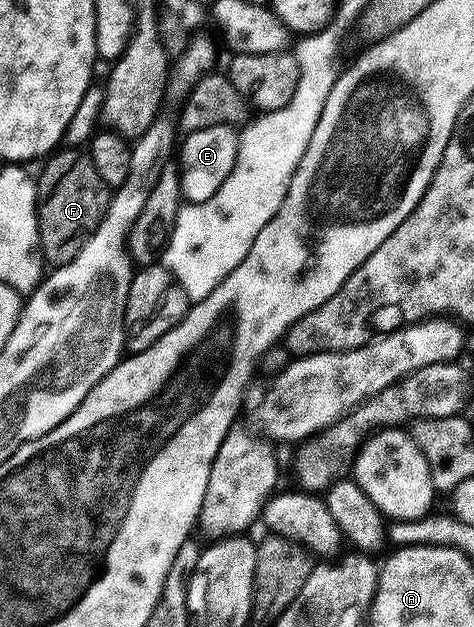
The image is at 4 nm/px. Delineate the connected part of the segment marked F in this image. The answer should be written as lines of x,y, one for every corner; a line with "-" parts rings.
89,158
76,161
55,182
50,197
47,200
45,197
36,208
41,253
49,263
51,260
51,265
67,264
76,258
76,254
80,254
80,250
106,217
106,207
110,204
111,195
111,189
107,188
94,161

